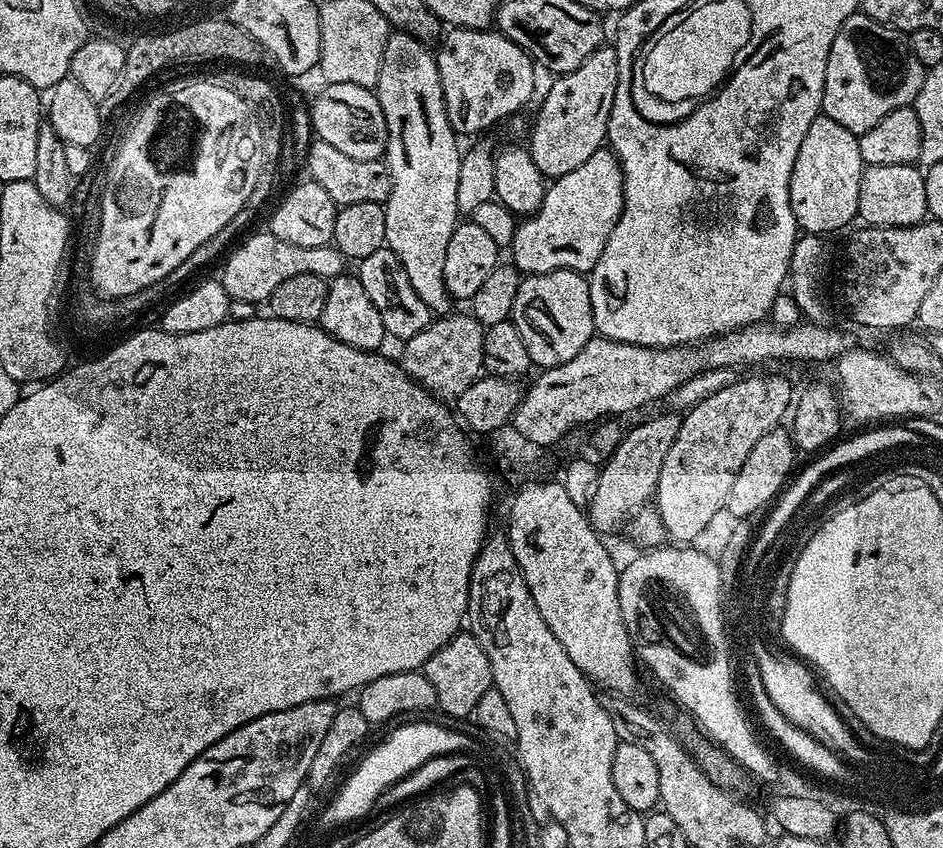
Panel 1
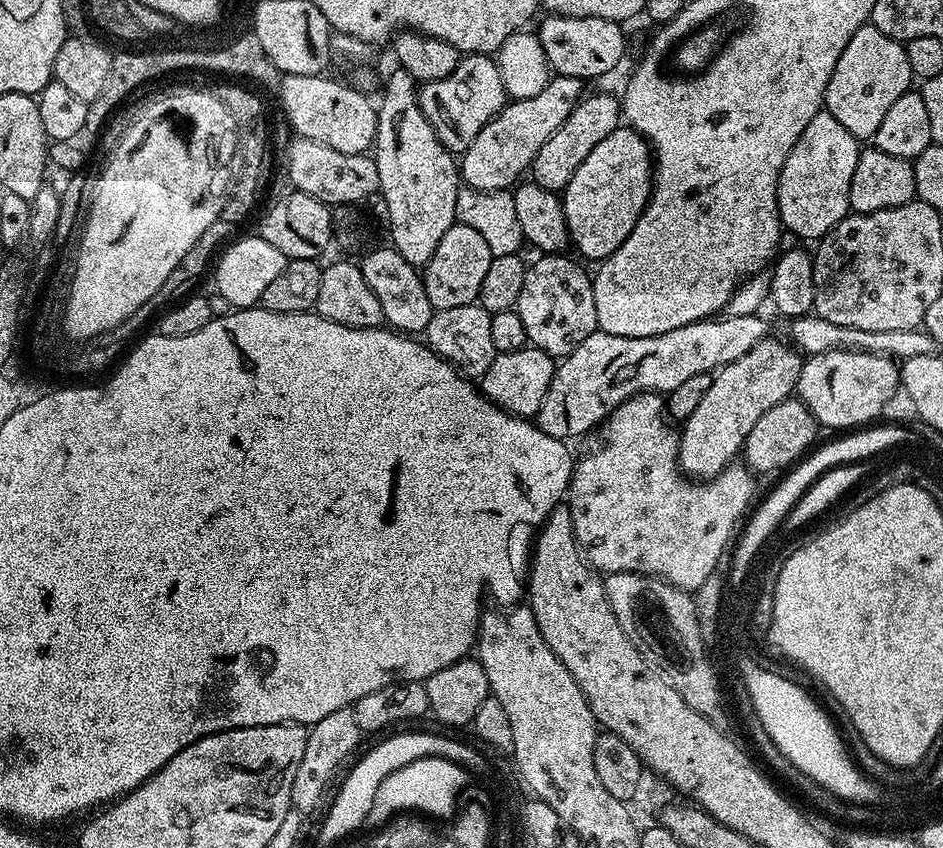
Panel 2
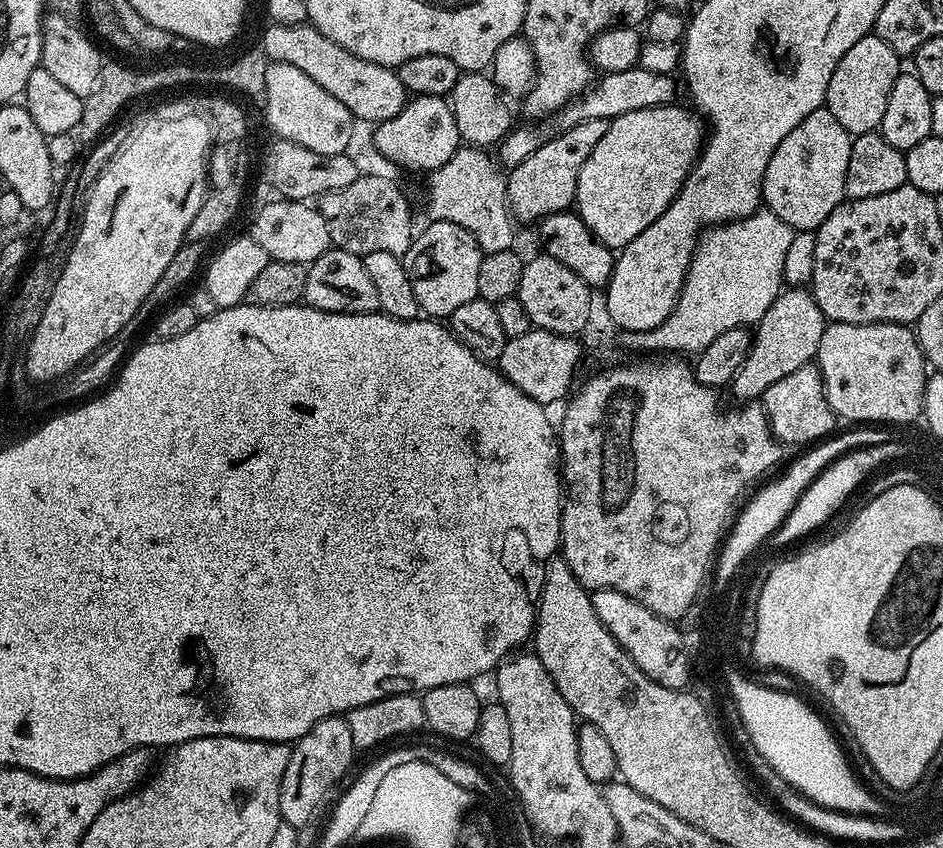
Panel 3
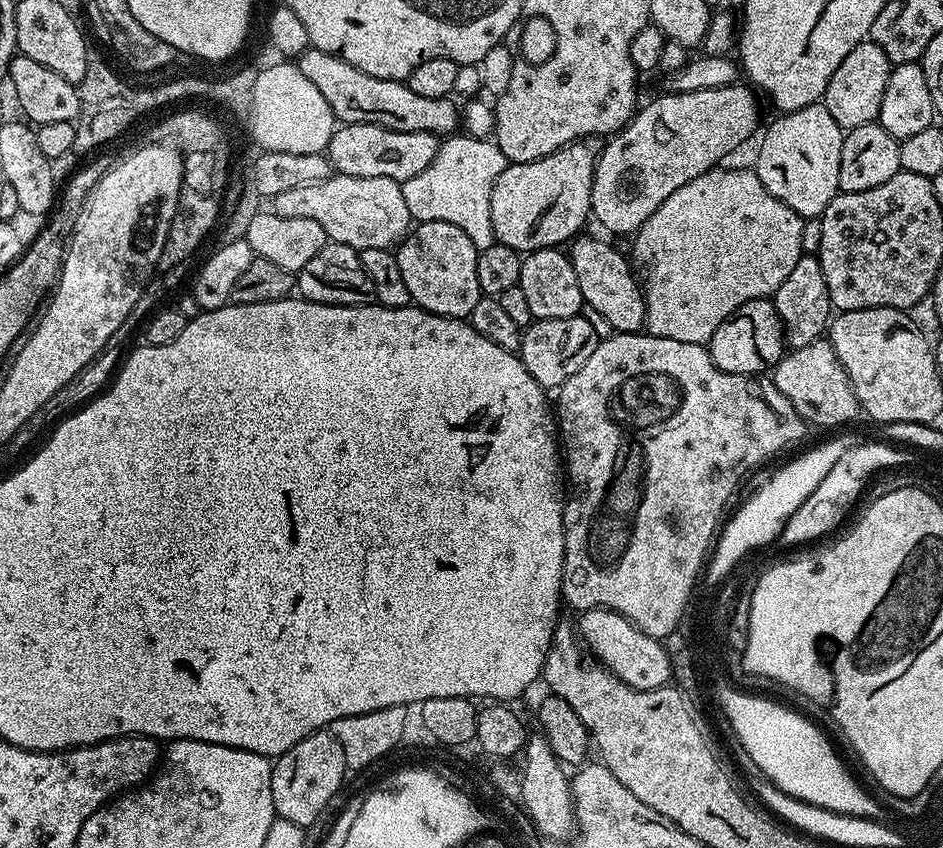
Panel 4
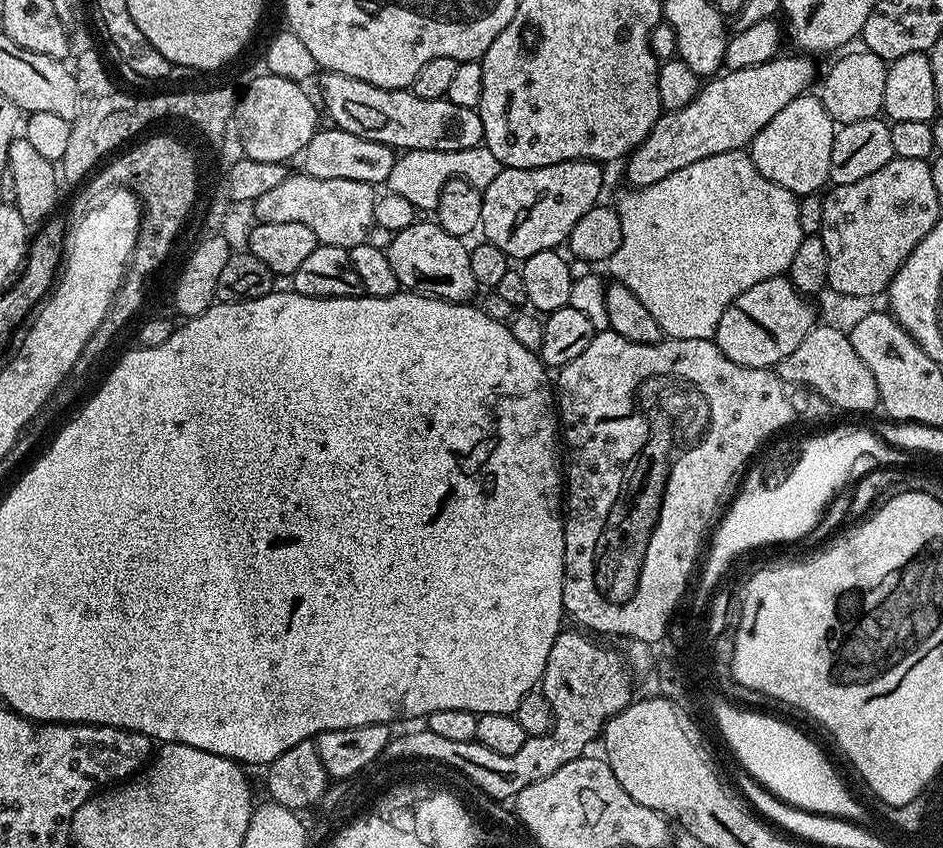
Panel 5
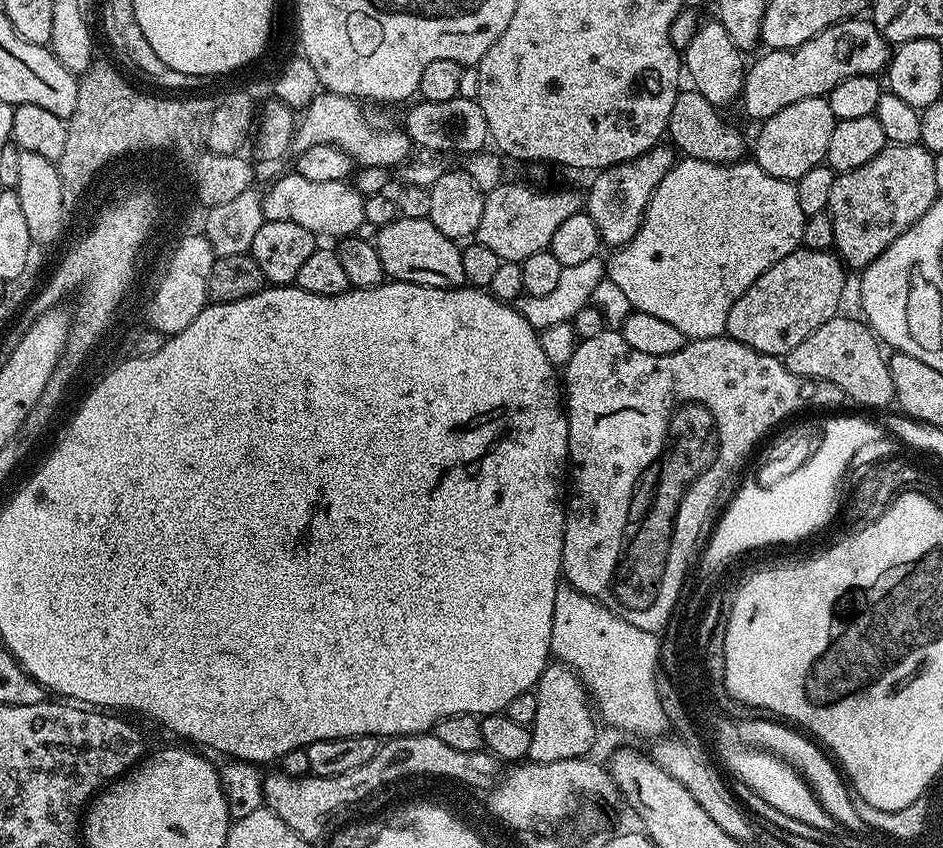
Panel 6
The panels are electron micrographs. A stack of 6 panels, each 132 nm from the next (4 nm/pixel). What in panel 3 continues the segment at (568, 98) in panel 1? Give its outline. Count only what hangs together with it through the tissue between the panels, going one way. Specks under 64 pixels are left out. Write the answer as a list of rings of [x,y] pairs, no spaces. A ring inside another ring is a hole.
[[[590,118],[590,122],[582,122],[570,130],[553,136],[538,150],[534,150],[534,154],[527,156],[517,168],[511,169],[507,173],[506,179],[508,181],[508,207],[513,217],[517,221],[533,220],[533,222],[539,222],[555,212],[569,211],[576,202],[578,174],[582,170],[586,158],[590,158],[590,150],[594,150],[594,146],[598,146],[598,141],[601,140],[602,134],[606,134],[607,129],[608,121],[602,118]]]

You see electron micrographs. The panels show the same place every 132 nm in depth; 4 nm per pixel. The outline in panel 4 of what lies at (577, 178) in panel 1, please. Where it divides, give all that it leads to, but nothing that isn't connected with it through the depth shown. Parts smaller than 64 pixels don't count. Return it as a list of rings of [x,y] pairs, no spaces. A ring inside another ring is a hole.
[[[737,82],[730,86],[718,86],[714,90],[694,90],[693,92],[668,92],[663,94],[657,100],[652,100],[648,105],[641,107],[633,116],[631,122],[622,129],[621,132],[615,133],[607,141],[605,148],[599,149],[596,157],[596,169],[594,170],[594,186],[592,187],[592,210],[591,215],[597,220],[602,227],[608,232],[613,232],[616,236],[624,236],[634,234],[646,222],[646,218],[650,218],[650,214],[654,214],[654,210],[658,210],[658,206],[662,206],[662,202],[666,202],[666,198],[670,198],[670,194],[674,194],[674,190],[686,186],[686,182],[694,182],[694,178],[698,178],[702,174],[706,174],[711,168],[717,167],[727,158],[731,152],[736,152],[752,135],[757,135],[760,124],[760,104],[756,101],[757,93],[753,91],[747,83]]]

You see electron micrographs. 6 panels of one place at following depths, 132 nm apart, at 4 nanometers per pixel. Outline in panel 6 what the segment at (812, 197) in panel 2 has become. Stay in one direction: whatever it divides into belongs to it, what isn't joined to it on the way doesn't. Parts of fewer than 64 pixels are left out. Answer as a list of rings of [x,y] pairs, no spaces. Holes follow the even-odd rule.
[[[823,96],[802,98],[802,102],[790,102],[790,106],[778,110],[778,114],[759,125],[755,164],[766,170],[766,174],[774,174],[774,178],[797,182],[804,174],[827,161],[830,134],[834,134],[836,121],[835,114]]]

